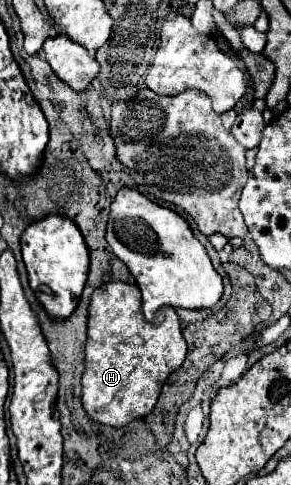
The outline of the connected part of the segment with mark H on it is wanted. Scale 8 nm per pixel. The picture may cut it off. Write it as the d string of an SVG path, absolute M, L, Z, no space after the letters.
M107 282L91 294L89 320L87 320L87 344L85 344L85 370L83 370L83 408L87 414L107 426L125 426L133 420L145 418L169 374L185 360L187 344L181 334L181 320L173 308L161 308L151 322L141 314L141 292L127 282Z

